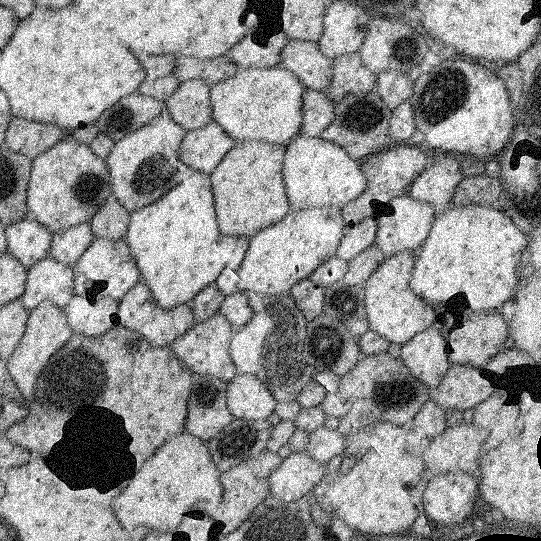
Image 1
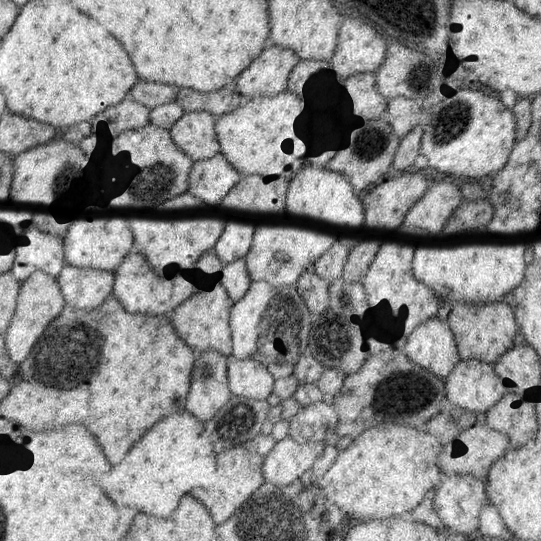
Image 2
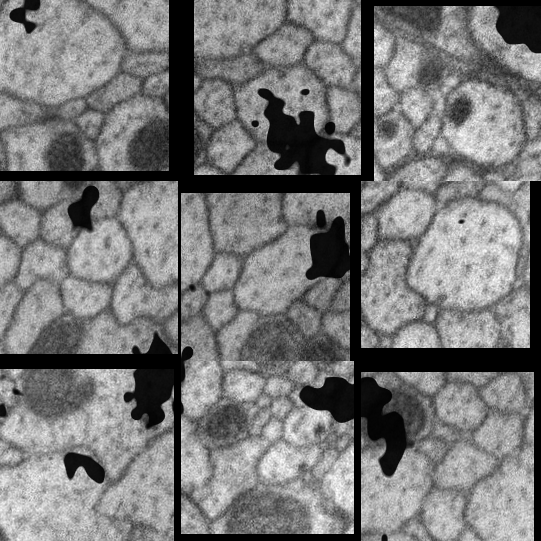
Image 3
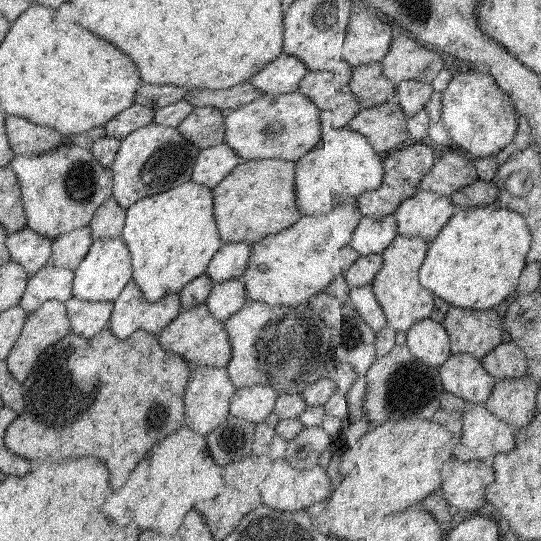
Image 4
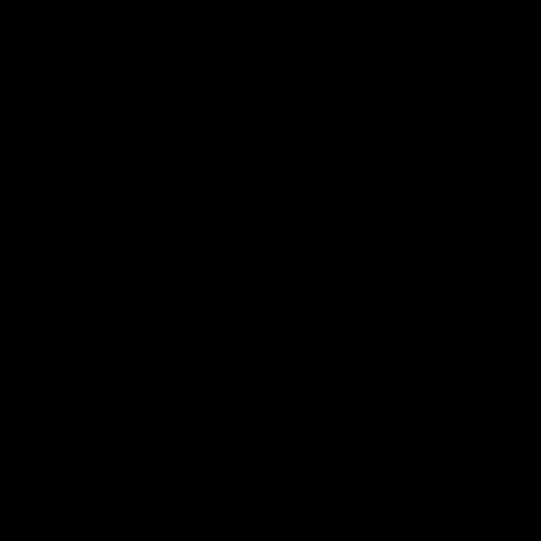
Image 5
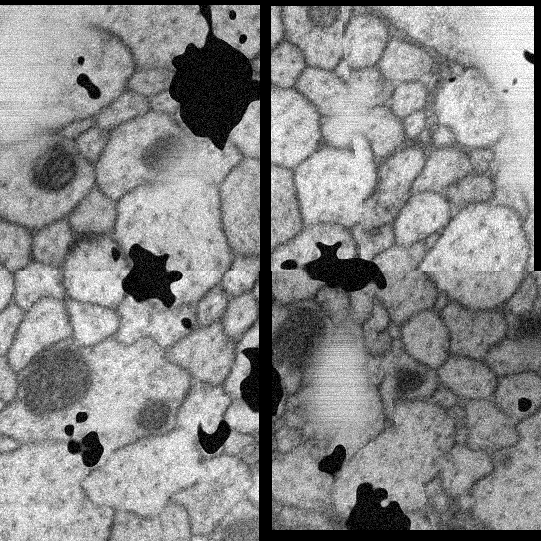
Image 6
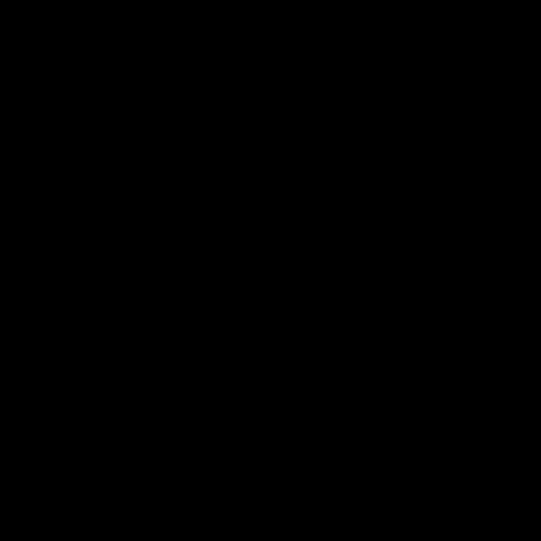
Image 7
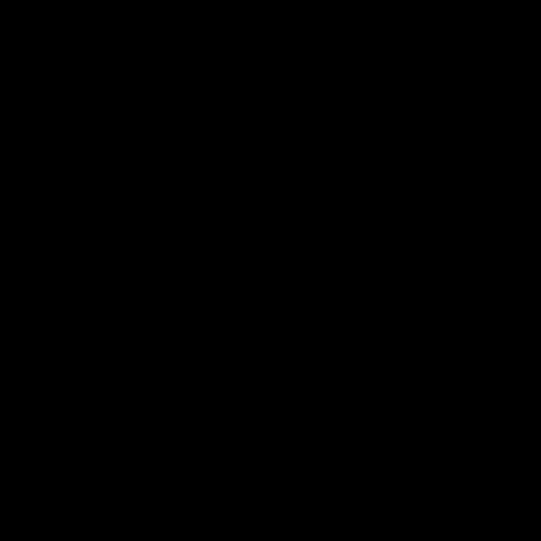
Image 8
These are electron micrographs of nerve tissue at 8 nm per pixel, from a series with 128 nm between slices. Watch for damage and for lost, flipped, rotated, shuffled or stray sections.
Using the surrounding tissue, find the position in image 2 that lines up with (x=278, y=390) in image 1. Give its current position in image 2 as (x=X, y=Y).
(x=274, y=369)

